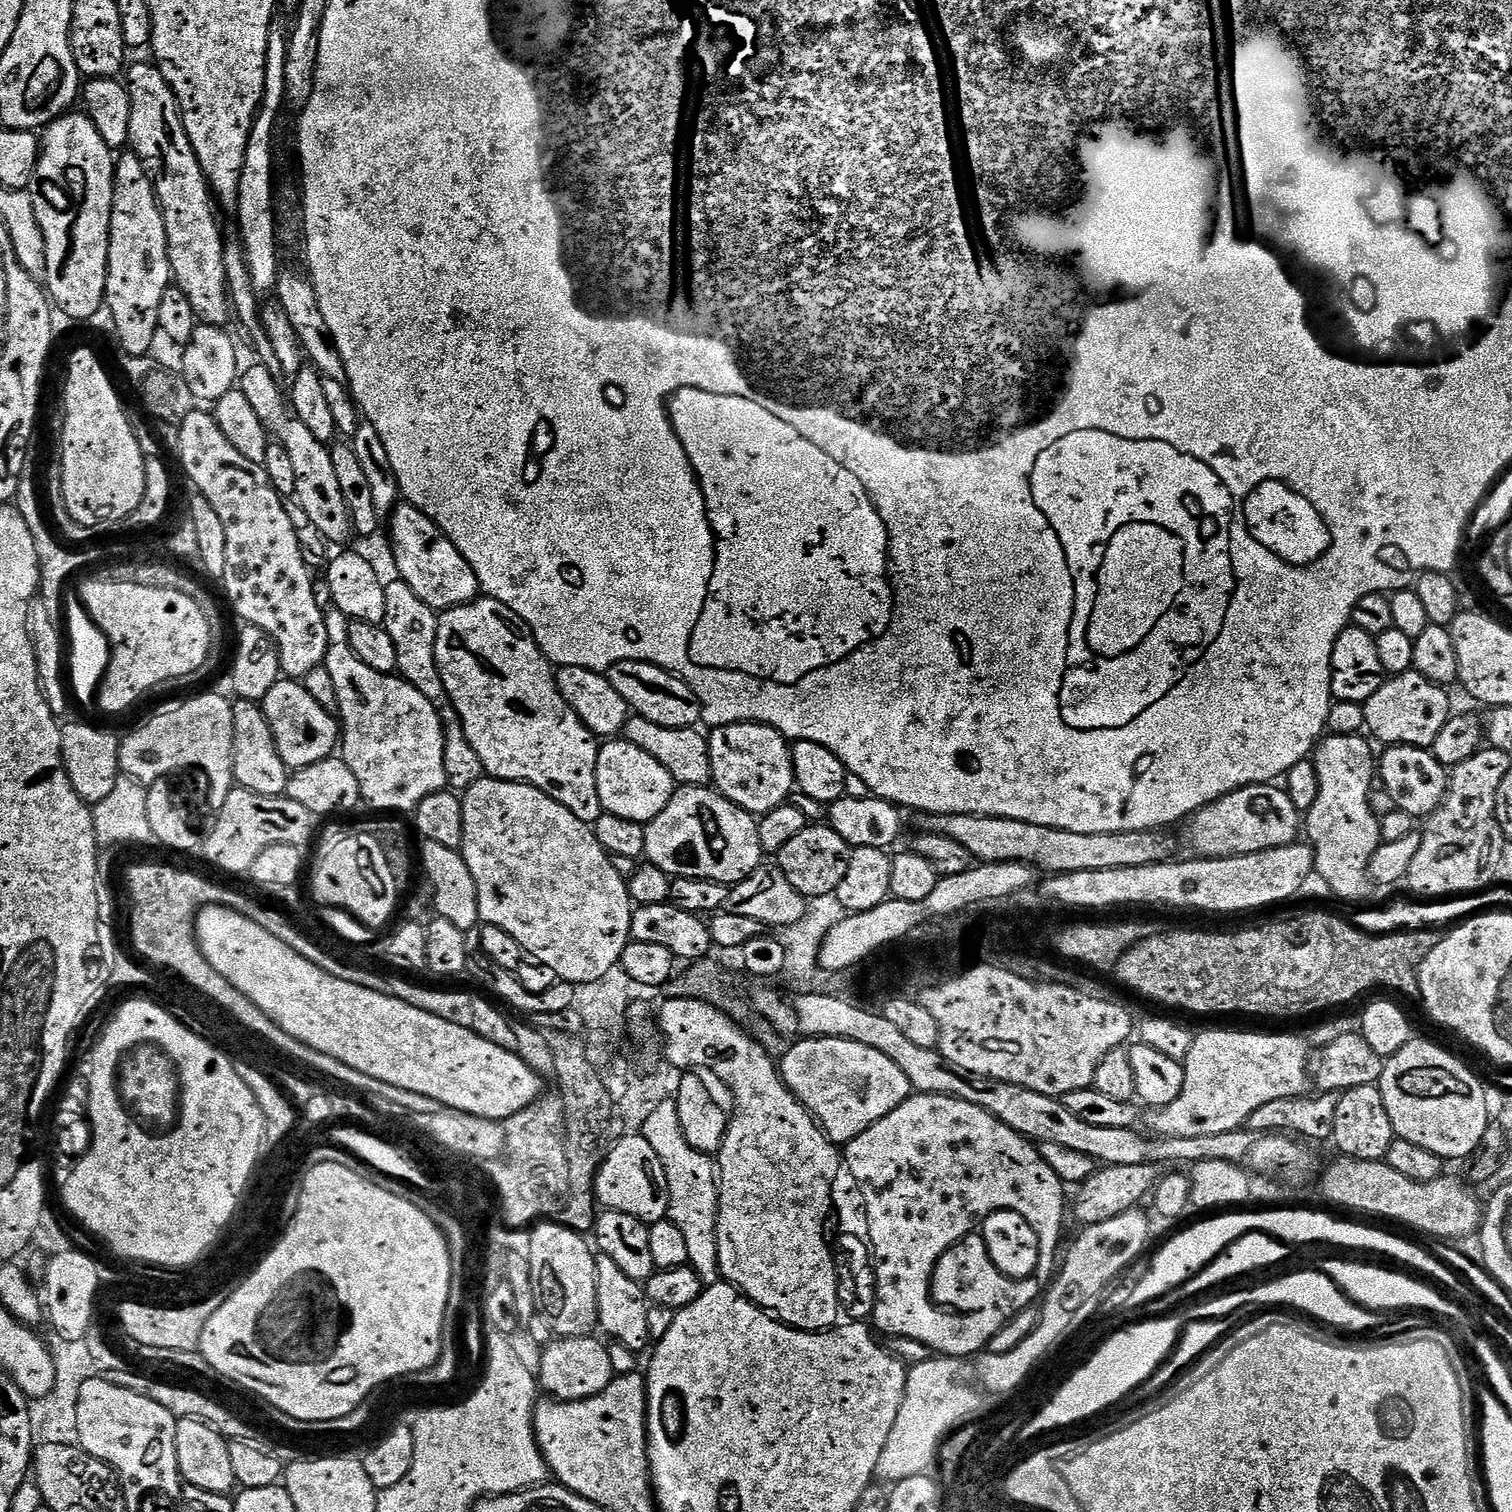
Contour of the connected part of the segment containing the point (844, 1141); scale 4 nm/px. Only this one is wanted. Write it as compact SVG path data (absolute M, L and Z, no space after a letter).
M817 1036L800 1038L779 1061L784 1084L816 1117L828 1139L837 1146L846 1146L874 1122L886 1118L902 1102L913 1095L912 1083L878 1050L842 1038Z

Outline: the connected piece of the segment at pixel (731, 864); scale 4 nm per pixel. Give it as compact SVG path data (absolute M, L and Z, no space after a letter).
M680 786L670 798L666 810L646 825L647 863L658 866L667 876L682 880L713 880L716 884L741 884L754 870L761 867L766 853L758 838L758 820L745 808L738 807L721 796L712 786Z

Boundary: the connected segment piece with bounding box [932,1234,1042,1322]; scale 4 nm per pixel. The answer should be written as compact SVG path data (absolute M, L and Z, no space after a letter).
M980 1234L962 1238L936 1264L936 1272L932 1276L932 1298L939 1307L951 1310L950 1314L984 1314L990 1310L990 1316L1000 1316L1002 1320L1019 1317L1023 1308L1039 1301L1042 1296L1040 1284L1036 1278L1015 1280L1002 1274L987 1252L986 1242Z

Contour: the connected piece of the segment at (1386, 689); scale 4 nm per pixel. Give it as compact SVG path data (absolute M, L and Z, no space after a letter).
M1415 670L1389 677L1377 692L1363 704L1365 727L1385 746L1393 744L1413 745L1429 749L1452 715L1450 700L1441 685L1430 682Z

